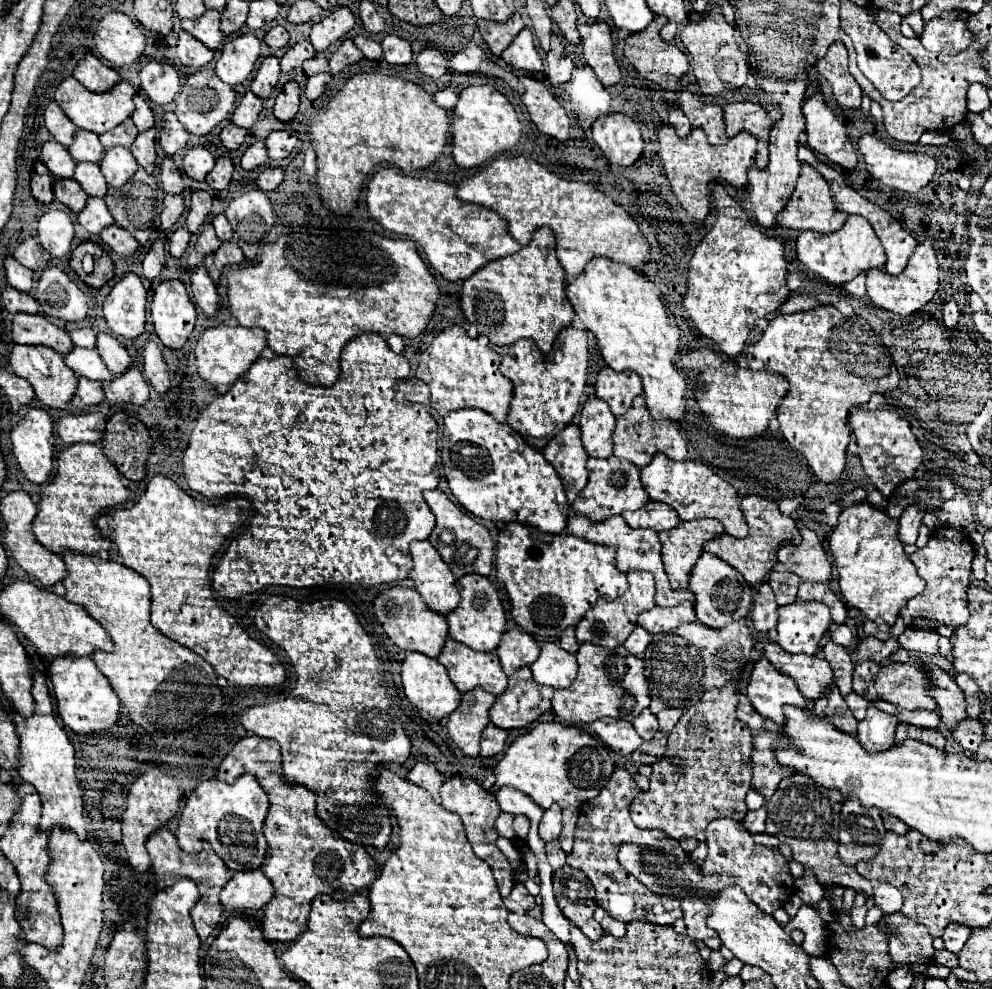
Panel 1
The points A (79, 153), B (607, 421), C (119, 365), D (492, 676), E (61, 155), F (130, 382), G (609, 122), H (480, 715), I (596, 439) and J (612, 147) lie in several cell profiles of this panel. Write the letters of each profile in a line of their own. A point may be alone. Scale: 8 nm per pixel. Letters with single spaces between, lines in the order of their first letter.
A
B I
C
D
E
F
G J
H

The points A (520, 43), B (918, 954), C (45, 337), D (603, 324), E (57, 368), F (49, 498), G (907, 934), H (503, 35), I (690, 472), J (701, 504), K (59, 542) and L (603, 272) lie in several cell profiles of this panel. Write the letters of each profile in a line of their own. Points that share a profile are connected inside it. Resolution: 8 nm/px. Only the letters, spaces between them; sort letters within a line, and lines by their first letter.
A
B G
C
D L
E
F K
H
I J

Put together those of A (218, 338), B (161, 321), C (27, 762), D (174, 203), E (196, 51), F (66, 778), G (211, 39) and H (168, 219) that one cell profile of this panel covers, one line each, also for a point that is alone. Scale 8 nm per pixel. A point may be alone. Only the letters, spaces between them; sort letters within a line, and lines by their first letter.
A
B
C F
D H
E
G

